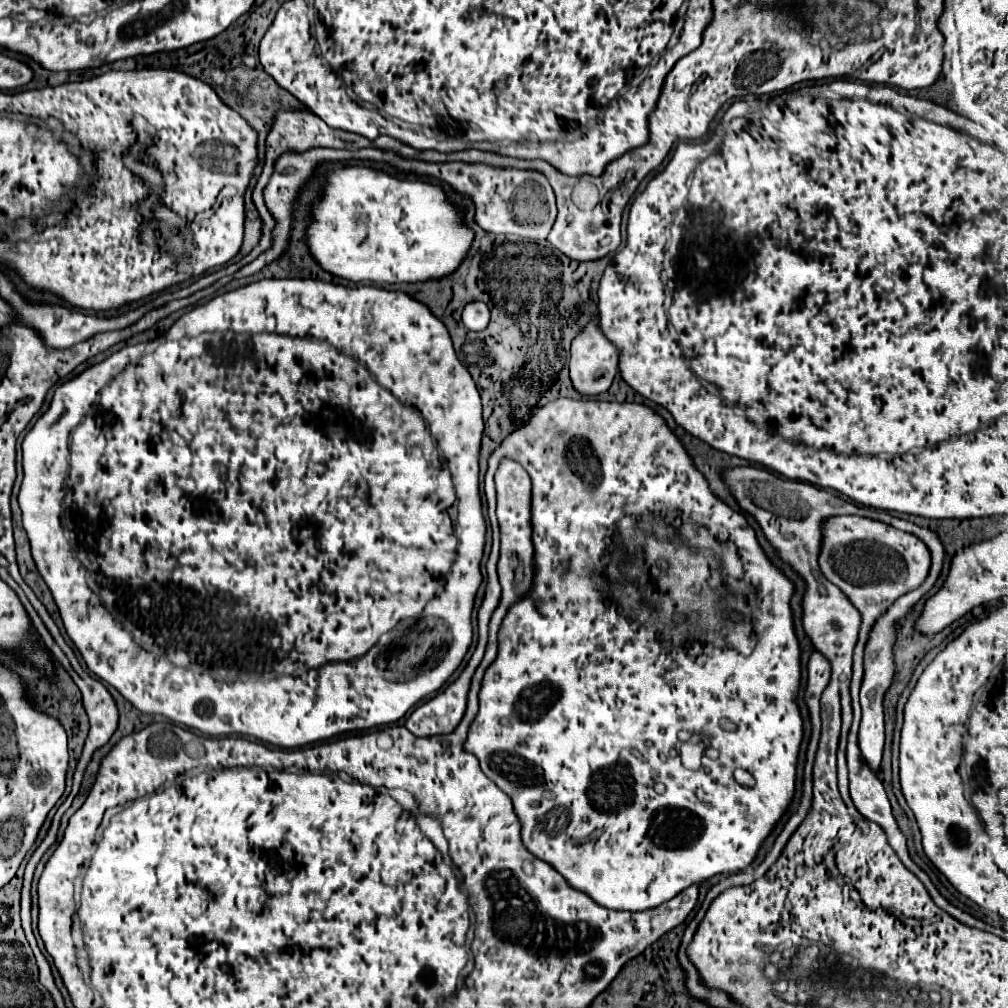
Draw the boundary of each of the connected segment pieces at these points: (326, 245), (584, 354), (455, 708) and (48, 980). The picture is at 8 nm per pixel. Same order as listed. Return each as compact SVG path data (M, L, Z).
M342 167L336 171L328 173L328 185L326 185L326 195L314 205L314 217L316 221L308 227L308 245L310 245L310 253L316 257L316 261L330 271L336 277L342 279L350 279L350 281L376 281L376 283L416 283L416 281L426 281L426 279L440 279L444 275L450 275L466 257L470 243L474 239L474 233L470 229L464 227L462 217L458 215L458 211L446 201L446 195L442 191L442 187L432 185L432 183L424 183L424 181L400 181L390 177L384 171L374 171L370 167Z
M592 321L572 341L572 351L570 351L570 379L572 379L574 387L582 395L604 393L612 385L612 381L614 381L614 377L618 373L618 361L620 361L618 347L604 335L602 327Z
M488 627L486 633L478 635L478 647L476 647L467 666L454 683L450 683L442 693L438 693L434 699L426 701L424 705L420 705L418 709L412 711L412 715L406 719L406 729L410 733L414 733L416 737L432 737L432 735L440 735L440 733L450 733L452 729L456 729L456 725L460 723L462 715L464 715L467 705L467 694L471 685L474 669L478 667L484 656L484 647L486 647L486 639L488 639Z
M36 947L34 951L34 957L36 957L36 963L38 963L38 969L40 969L40 983L54 995L54 989L56 989L56 981L52 977L52 969L50 969L50 963L46 961L46 957L42 955L42 951Z

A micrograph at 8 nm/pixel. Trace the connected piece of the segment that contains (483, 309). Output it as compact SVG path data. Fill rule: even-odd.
M480 301L468 303L468 305L464 307L462 321L464 321L464 325L466 325L470 331L482 331L482 329L488 327L488 323L490 323L488 305L486 305L486 303L480 303Z

